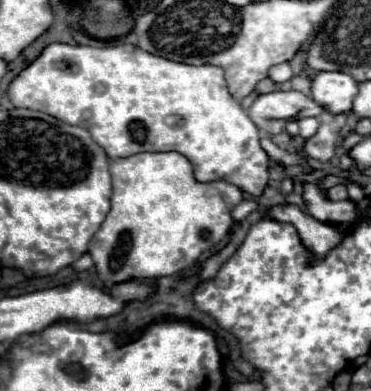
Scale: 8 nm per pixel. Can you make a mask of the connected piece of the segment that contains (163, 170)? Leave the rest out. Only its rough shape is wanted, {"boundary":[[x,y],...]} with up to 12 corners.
{"boundary":[[176,152],[110,162],[88,244],[106,284],[174,276],[218,244],[242,192]]}

